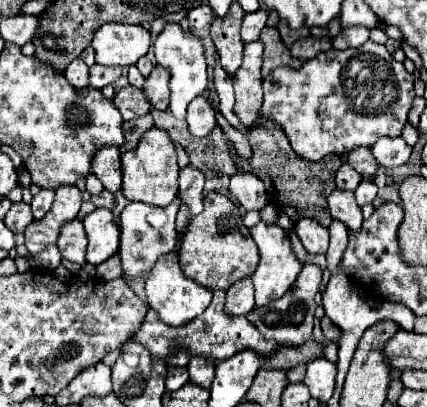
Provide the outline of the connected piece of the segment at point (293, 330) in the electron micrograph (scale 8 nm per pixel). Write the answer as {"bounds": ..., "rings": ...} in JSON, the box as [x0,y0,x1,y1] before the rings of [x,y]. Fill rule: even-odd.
{"bounds":[254,263,322,347],"rings":[[[306,263],[302,267],[302,273],[300,277],[296,279],[294,287],[280,299],[272,301],[272,305],[264,305],[264,307],[256,307],[254,309],[254,315],[258,315],[258,321],[264,321],[264,323],[258,323],[258,329],[264,337],[268,339],[276,339],[278,343],[294,343],[296,347],[306,343],[308,339],[312,339],[312,327],[314,327],[314,311],[316,311],[316,293],[318,293],[318,287],[320,287],[320,281],[322,281],[322,269],[318,265],[310,265]]]}

